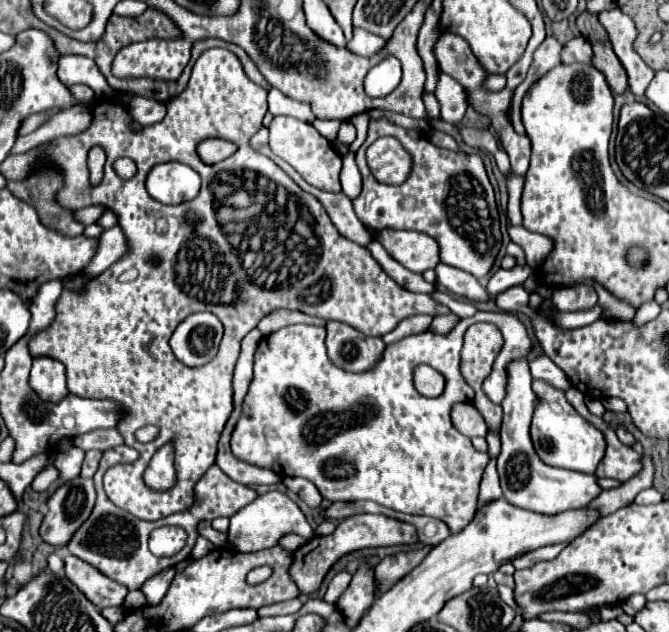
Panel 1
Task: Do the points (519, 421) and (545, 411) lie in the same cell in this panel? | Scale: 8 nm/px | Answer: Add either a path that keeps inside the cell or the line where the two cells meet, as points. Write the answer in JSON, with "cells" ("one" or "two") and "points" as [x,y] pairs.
{"cells":"two","points":[[533,380],[532,388],[535,392],[536,405],[530,426],[530,436],[534,450],[537,452],[540,460],[556,468],[594,475]]}

